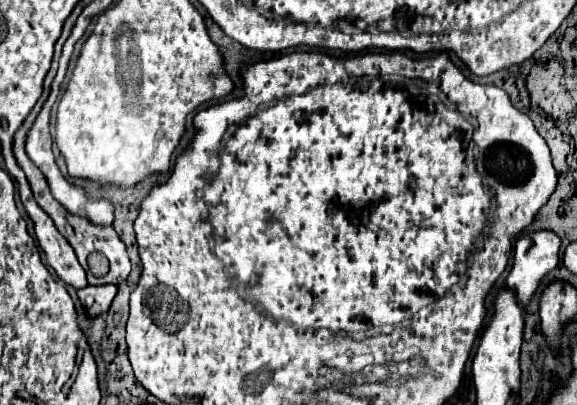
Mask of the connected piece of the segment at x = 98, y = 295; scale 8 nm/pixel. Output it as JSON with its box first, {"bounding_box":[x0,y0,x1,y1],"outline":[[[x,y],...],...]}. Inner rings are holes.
{"bounding_box":[77,284,117,316],"outline":[[[103,284],[103,286],[85,286],[81,290],[77,290],[79,300],[83,302],[83,306],[87,308],[87,312],[91,316],[99,316],[105,314],[113,302],[117,294],[117,286],[115,284]]]}

